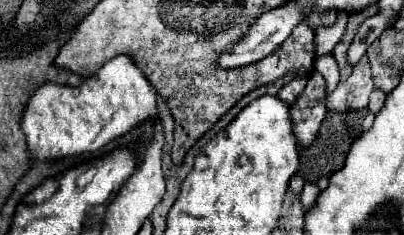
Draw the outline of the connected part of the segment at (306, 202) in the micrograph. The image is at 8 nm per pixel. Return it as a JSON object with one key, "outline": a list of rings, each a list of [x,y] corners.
{"outline":[[[305,182],[305,190],[303,190],[303,194],[301,194],[301,204],[303,204],[303,210],[305,212],[309,212],[309,210],[313,210],[313,206],[315,206],[315,202],[317,202],[317,198],[319,198],[319,186],[315,186],[315,184],[311,184],[311,182]]]}

